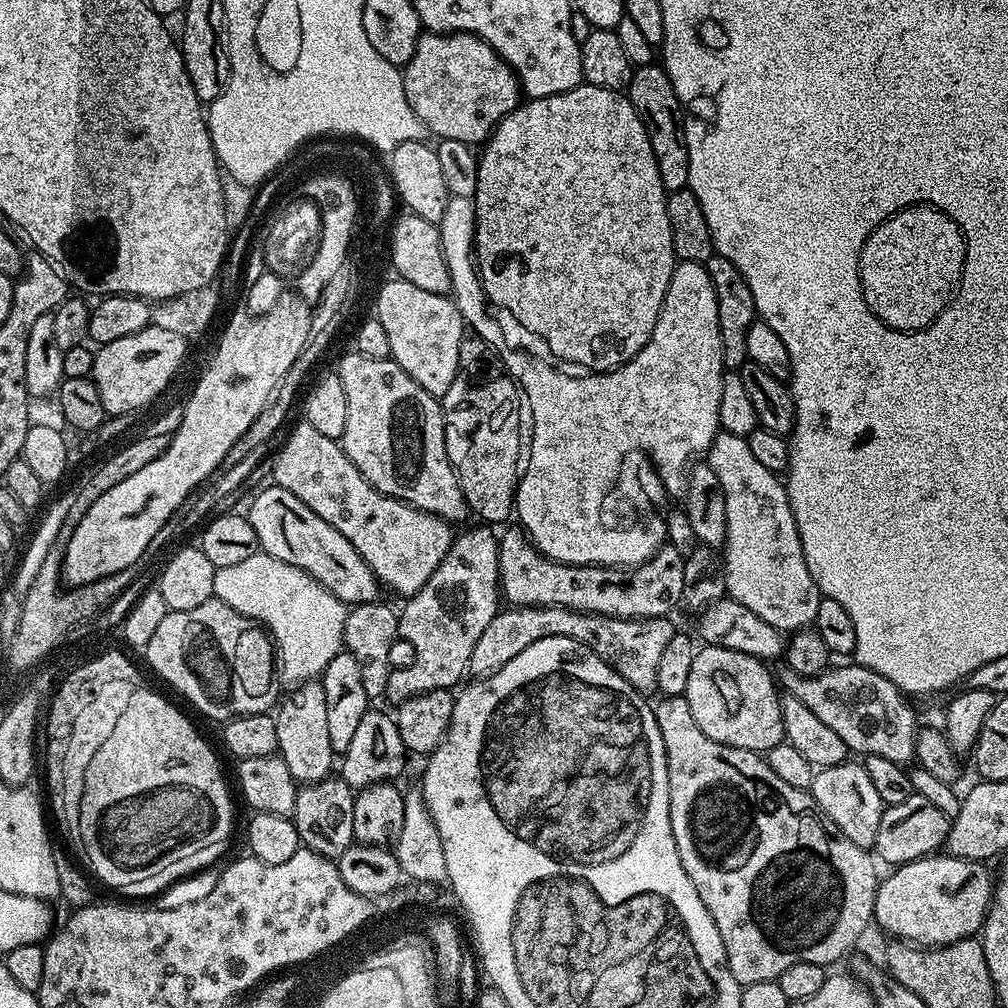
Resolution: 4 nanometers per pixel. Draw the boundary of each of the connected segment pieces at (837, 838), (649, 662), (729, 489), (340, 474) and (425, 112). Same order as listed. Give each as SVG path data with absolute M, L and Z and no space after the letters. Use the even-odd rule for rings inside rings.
M665 696L657 701L654 711L666 750L670 826L675 848L680 865L694 882L694 890L698 890L698 898L702 898L706 910L710 910L710 918L714 918L718 926L718 934L722 934L730 974L734 974L741 986L747 986L767 980L779 981L782 970L786 970L786 966L794 966L794 962L831 966L835 960L842 959L859 942L868 923L870 926L874 920L878 877L873 853L854 846L850 838L843 836L816 804L811 791L782 782L782 778L770 770L767 759L761 753L726 746L702 734L698 722L694 722L694 714L690 714L686 697ZM716 780L732 780L732 784L740 784L740 788L752 796L756 812L760 812L760 816L756 816L756 824L760 824L760 848L756 848L752 864L748 864L748 868L740 868L740 872L716 872L716 868L708 868L708 864L700 864L700 856L696 856L696 848L692 848L692 840L688 840L688 804L692 804L692 796L696 796L704 784L716 784Z
M546 606L545 608L505 607L482 630L482 638L478 638L478 646L474 646L474 654L470 654L468 672L473 677L483 678L497 672L514 654L522 654L526 646L547 636L569 636L598 653L603 660L630 686L645 694L657 691L658 661L666 642L670 642L674 631L671 619L659 616L649 620L619 620L613 616L595 616L592 612L575 612L562 606Z
M723 430L708 447L706 463L717 474L725 494L728 539L722 563L727 595L785 634L809 627L818 614L822 593L806 566L781 477L757 462L745 437Z
M300 422L289 434L288 441L281 446L280 453L276 456L276 465L272 468L272 476L276 479L273 480L275 487L290 490L290 494L302 498L302 502L306 502L306 506L310 506L310 510L314 510L318 518L330 522L330 526L334 526L334 530L338 530L342 538L348 539L350 546L354 546L354 550L362 554L362 558L381 585L387 591L389 588L390 591L397 592L400 598L412 596L422 590L426 582L430 582L430 576L434 574L434 570L438 570L452 545L454 531L452 532L453 525L449 521L379 492L360 473L358 466L350 462L350 458L337 441L326 438L326 434L318 434L318 430L314 430L314 426L307 422Z
M428 32L421 35L414 50L414 58L403 65L402 75L406 98L414 114L418 114L429 133L440 140L456 139L469 146L483 145L491 136L496 123L513 112L522 100L520 81L512 67L485 40L479 40L469 32Z

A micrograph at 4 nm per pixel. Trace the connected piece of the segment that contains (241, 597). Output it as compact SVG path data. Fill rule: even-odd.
M256 552L235 566L216 569L214 596L263 625L275 644L279 679L288 686L323 677L330 658L342 650L346 605L298 566Z

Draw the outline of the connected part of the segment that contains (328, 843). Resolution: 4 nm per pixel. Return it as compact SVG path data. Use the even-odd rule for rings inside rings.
M343 778L305 784L296 793L296 805L290 819L296 824L300 843L329 858L337 858L354 844L354 802L356 792Z

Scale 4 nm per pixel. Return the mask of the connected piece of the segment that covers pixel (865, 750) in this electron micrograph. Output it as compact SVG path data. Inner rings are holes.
M855 662L841 664L844 664L841 668L829 666L817 676L803 676L787 666L781 667L779 687L787 695L798 698L802 706L818 717L818 722L830 726L846 742L849 753L860 752L861 757L877 756L895 764L911 765L916 755L918 723L905 693L882 678L882 674L874 674L874 670Z

